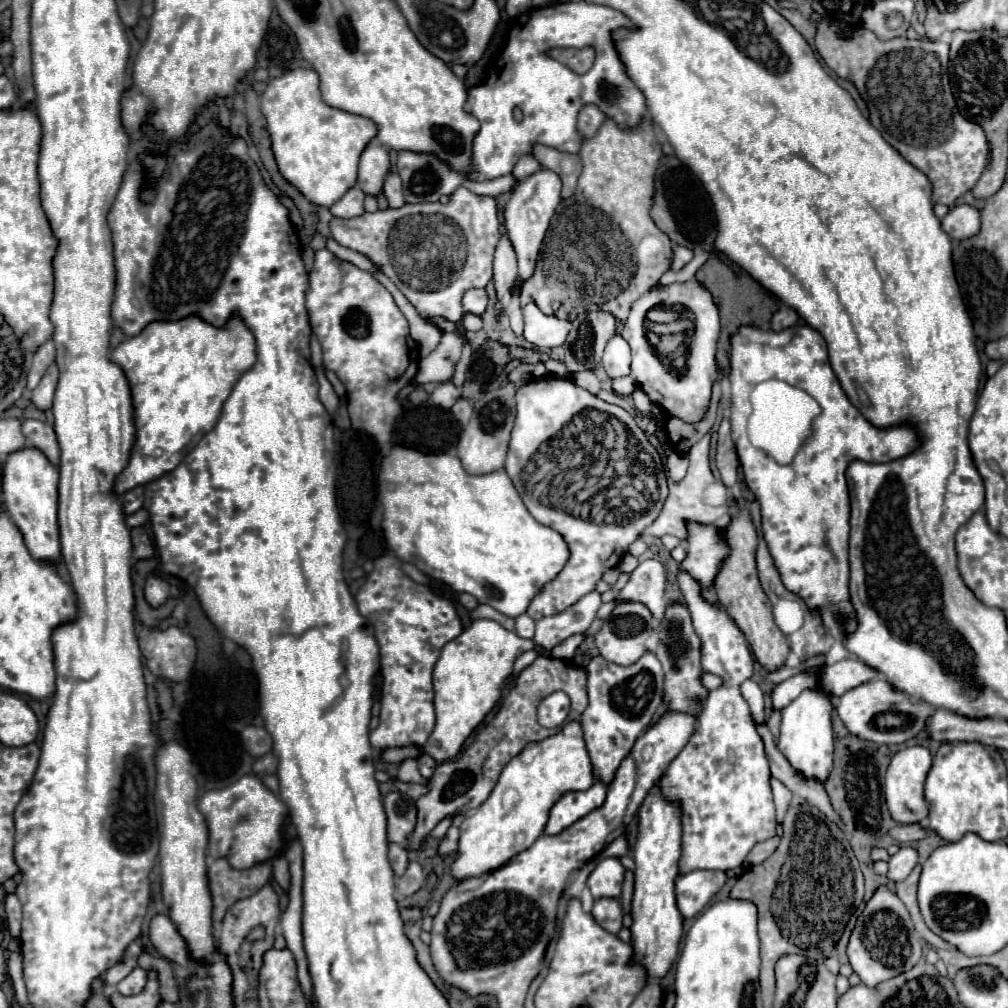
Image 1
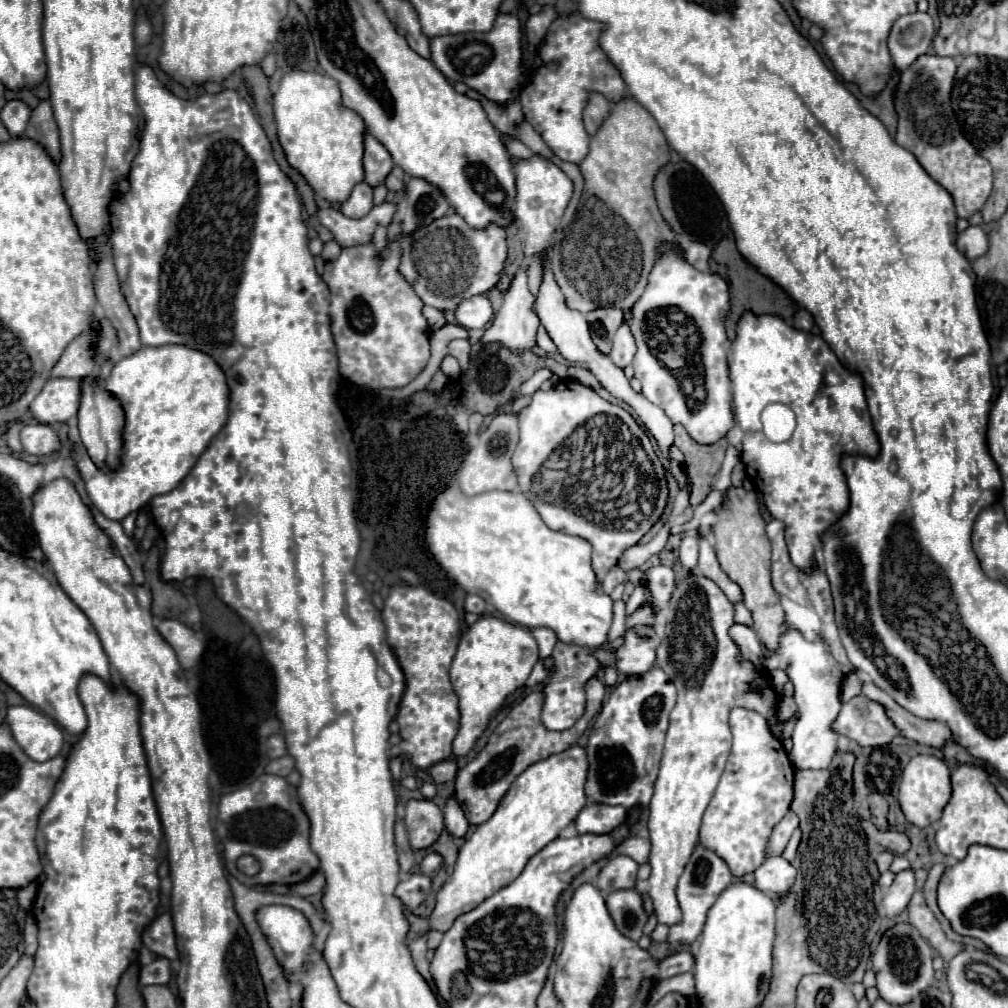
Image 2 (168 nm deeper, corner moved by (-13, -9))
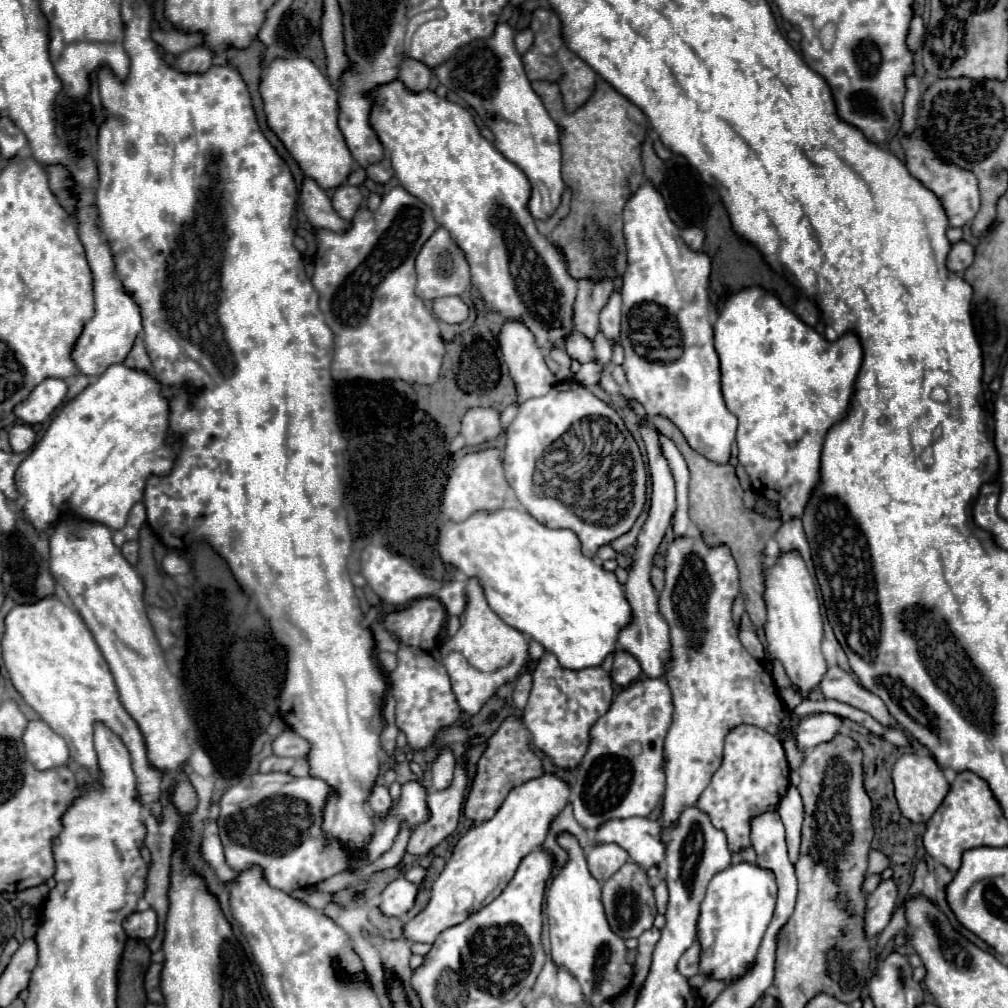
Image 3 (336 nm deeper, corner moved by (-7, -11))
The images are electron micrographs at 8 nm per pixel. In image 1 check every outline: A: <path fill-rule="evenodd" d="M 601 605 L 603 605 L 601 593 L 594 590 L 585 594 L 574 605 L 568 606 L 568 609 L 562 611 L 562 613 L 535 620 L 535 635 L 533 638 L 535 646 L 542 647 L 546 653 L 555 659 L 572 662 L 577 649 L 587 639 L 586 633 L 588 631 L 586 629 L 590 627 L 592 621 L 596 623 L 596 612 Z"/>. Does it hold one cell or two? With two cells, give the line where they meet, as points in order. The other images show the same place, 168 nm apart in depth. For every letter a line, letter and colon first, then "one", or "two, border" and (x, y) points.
A: two, border (585, 634), (577, 633), (567, 636), (549, 653)

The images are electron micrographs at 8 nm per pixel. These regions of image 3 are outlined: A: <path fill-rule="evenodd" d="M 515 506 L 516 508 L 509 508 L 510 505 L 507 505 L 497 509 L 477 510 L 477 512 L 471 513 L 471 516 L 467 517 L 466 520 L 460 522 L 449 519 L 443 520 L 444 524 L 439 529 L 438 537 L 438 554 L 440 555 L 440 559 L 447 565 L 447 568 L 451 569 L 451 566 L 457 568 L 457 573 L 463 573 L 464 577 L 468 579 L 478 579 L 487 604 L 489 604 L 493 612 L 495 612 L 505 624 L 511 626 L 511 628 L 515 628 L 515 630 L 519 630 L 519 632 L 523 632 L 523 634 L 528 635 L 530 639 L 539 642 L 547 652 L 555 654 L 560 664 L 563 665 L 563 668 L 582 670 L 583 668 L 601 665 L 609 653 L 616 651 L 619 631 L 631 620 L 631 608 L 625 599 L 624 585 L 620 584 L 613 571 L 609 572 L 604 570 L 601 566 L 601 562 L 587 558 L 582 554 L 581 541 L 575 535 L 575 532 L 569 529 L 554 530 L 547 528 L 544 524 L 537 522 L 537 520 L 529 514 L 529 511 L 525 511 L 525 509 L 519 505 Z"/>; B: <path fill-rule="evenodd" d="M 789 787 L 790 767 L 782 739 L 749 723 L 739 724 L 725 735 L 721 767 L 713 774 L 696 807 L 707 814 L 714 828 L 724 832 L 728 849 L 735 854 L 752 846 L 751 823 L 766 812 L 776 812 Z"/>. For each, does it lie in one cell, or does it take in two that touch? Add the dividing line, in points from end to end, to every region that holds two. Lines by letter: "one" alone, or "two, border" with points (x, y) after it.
A: one
B: one

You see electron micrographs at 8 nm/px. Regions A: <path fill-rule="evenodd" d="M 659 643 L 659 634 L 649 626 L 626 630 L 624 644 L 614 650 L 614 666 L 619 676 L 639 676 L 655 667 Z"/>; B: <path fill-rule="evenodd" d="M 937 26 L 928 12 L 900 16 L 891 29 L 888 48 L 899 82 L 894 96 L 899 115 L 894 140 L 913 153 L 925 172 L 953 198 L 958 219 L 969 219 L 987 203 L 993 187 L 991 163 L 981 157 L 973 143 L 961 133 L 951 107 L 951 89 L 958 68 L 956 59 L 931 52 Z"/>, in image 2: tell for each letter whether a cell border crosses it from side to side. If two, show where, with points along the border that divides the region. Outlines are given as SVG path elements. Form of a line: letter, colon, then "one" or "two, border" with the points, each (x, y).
A: one
B: two, border (930, 52), (922, 54), (899, 74)

